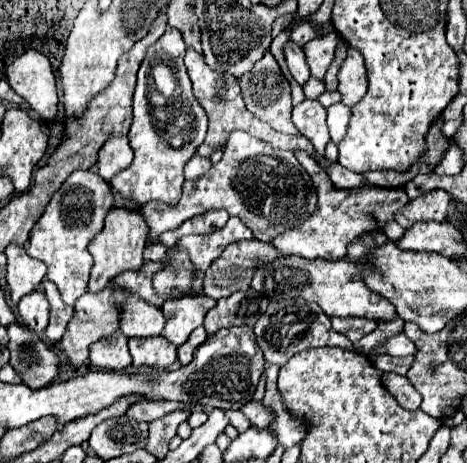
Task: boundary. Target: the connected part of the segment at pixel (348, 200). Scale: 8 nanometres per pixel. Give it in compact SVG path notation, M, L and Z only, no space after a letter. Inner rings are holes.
M295 151L295 157L307 171L307 175L313 179L313 187L317 191L317 215L311 215L301 223L301 227L295 227L291 231L285 231L277 235L277 239L271 241L271 245L281 251L281 255L299 255L305 259L329 259L337 261L347 255L347 245L355 241L361 233L383 229L385 221L393 219L395 213L409 203L409 197L403 187L397 189L383 189L375 185L363 185L357 189L339 189L331 183L329 175L321 169L321 165L315 163L313 157L309 157L305 151Z

